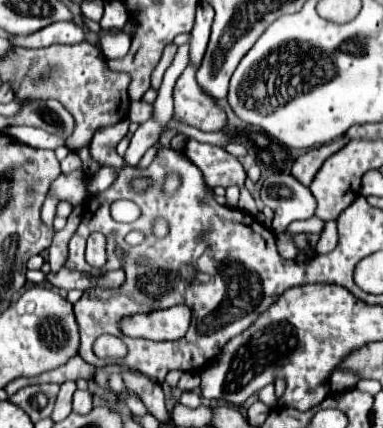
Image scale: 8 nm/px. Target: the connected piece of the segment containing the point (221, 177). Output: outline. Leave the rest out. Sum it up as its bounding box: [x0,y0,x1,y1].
[183,138,247,188]

